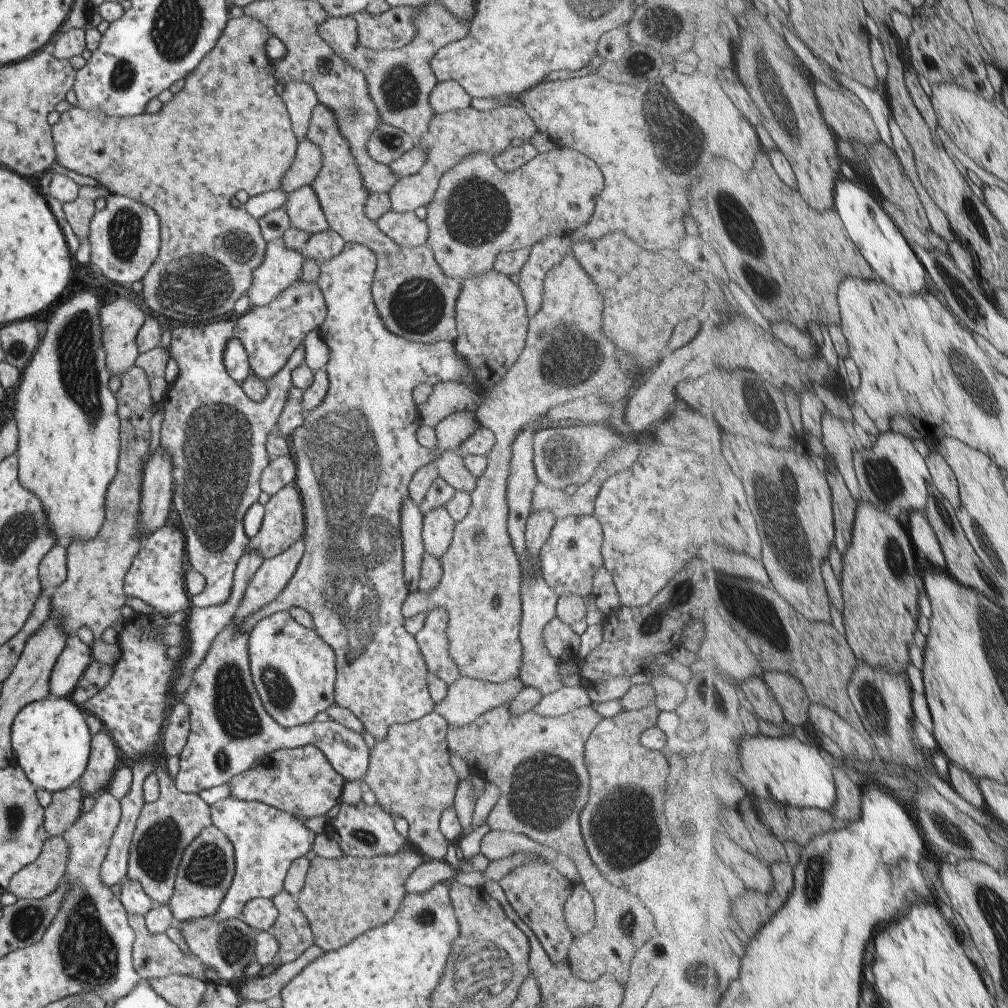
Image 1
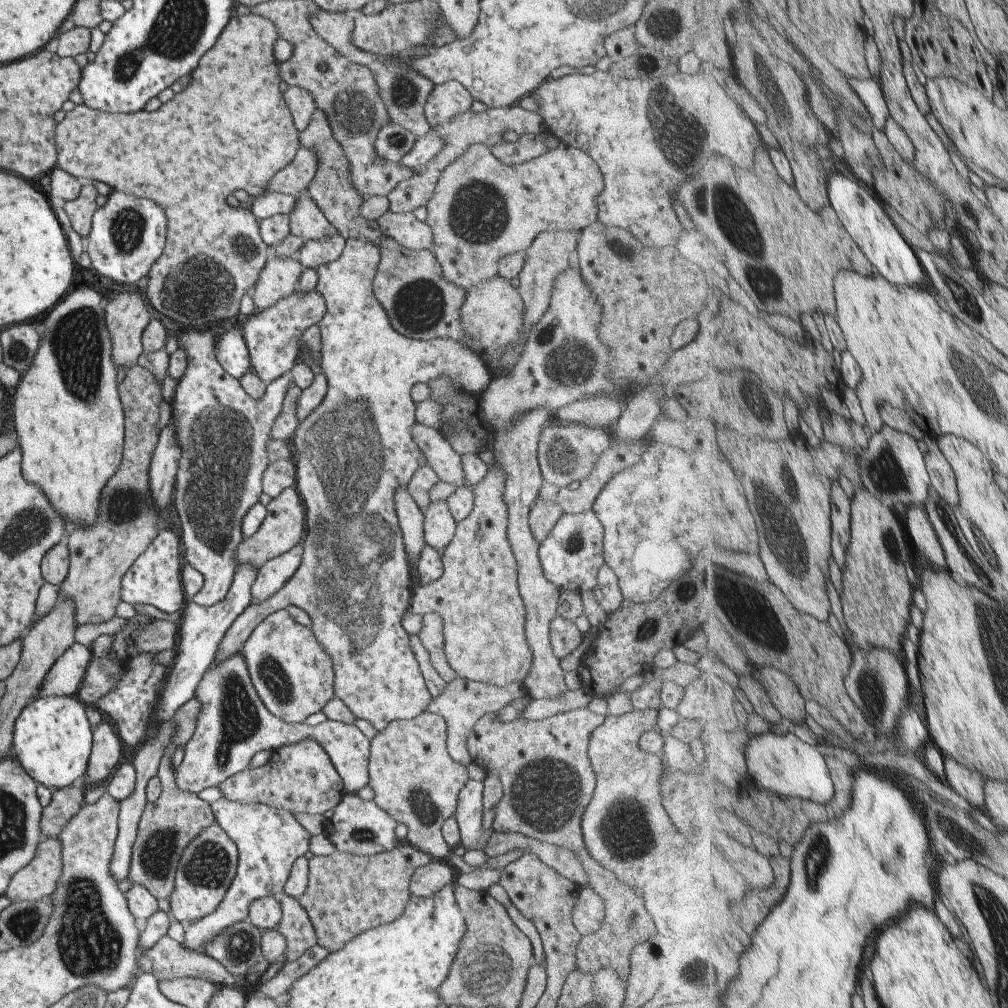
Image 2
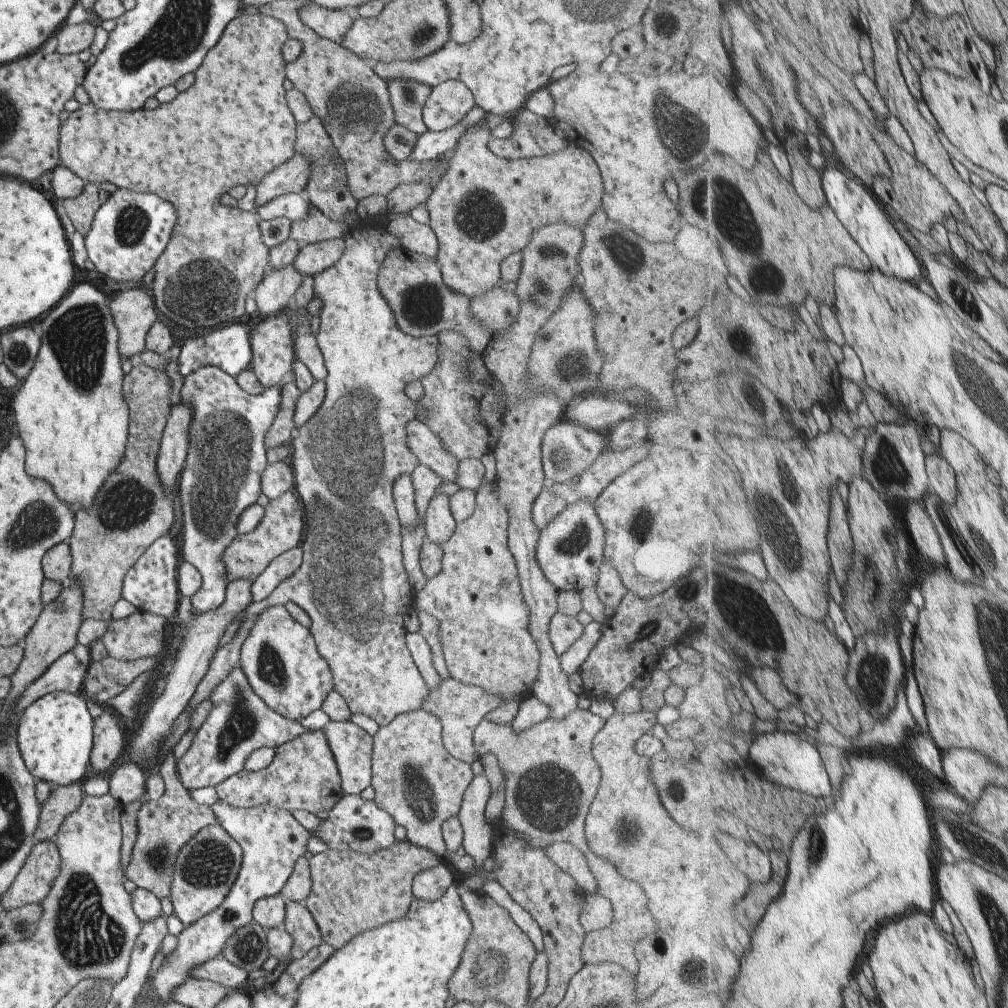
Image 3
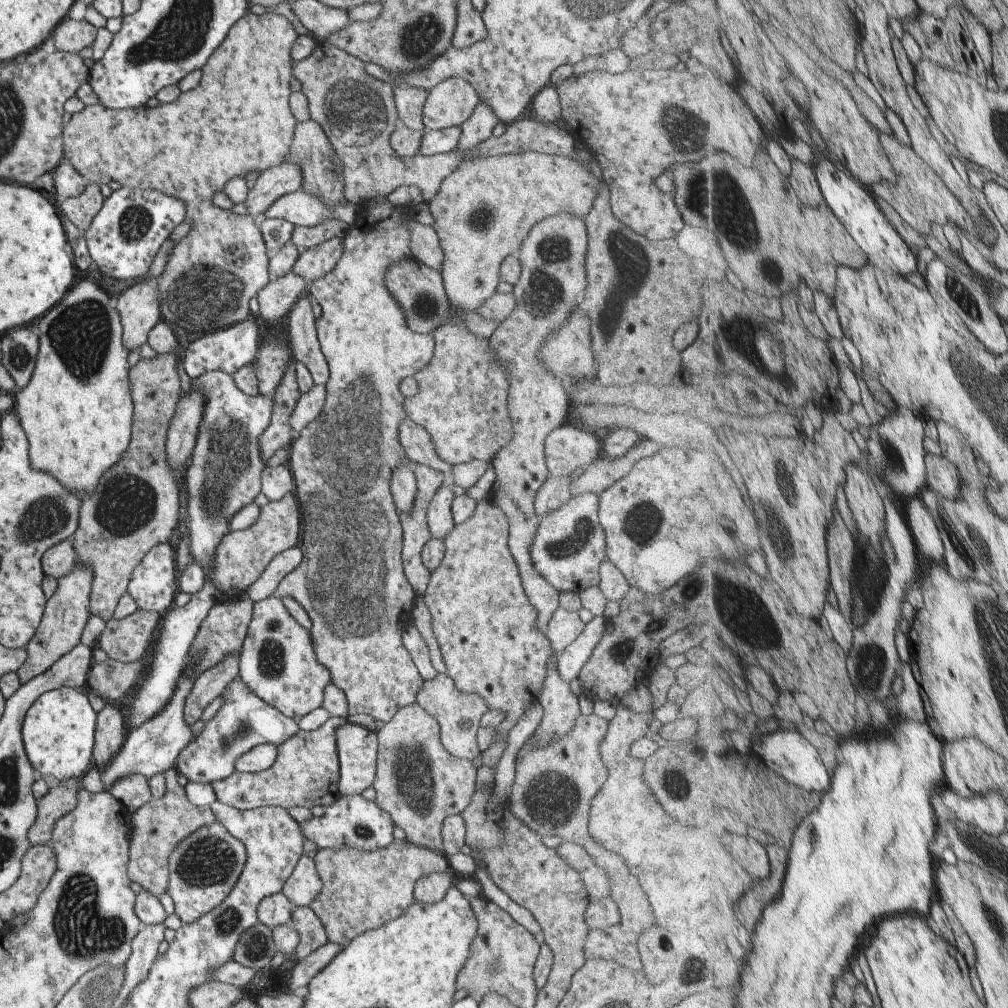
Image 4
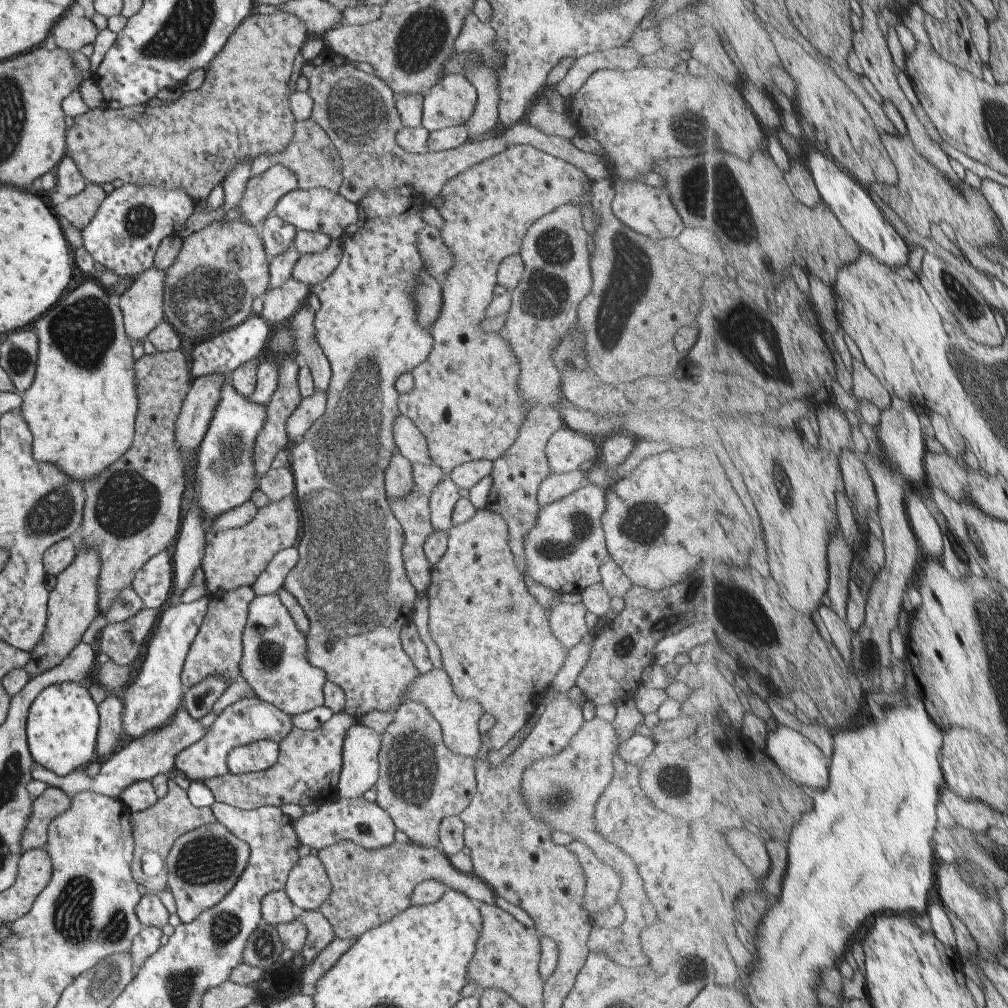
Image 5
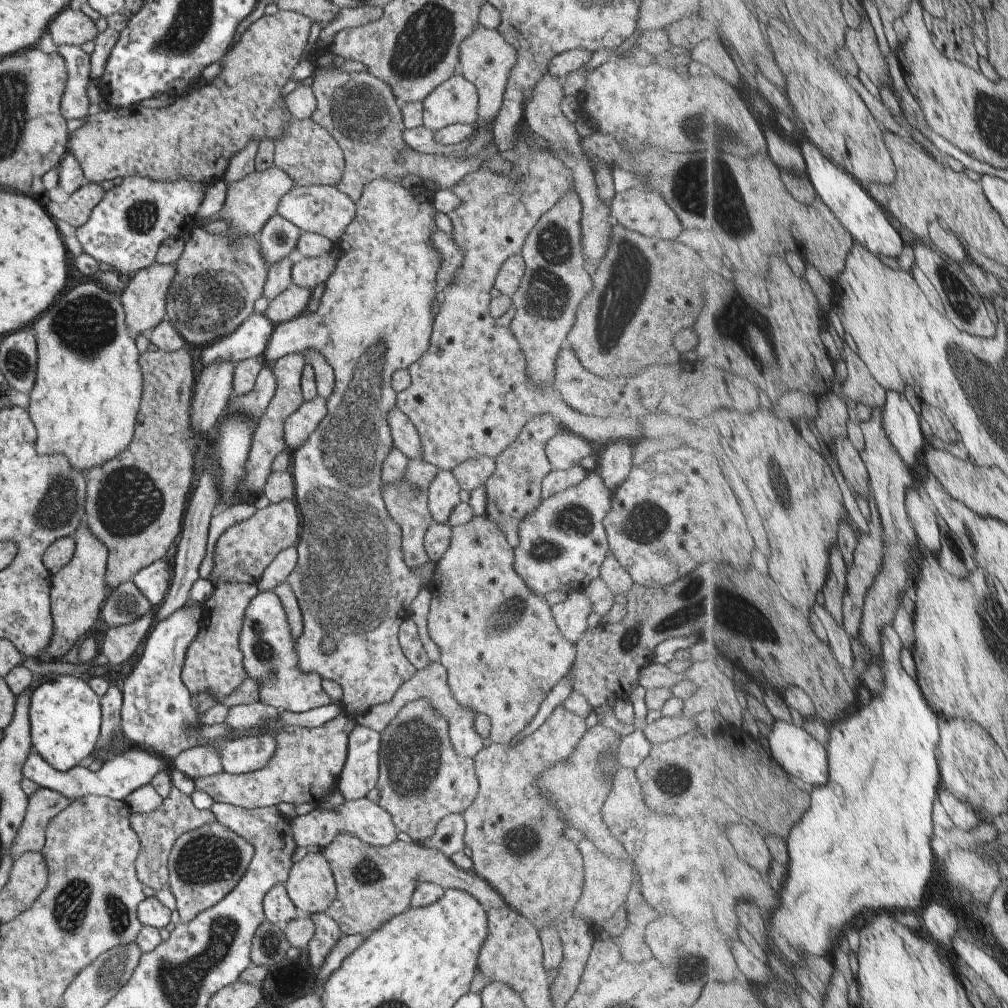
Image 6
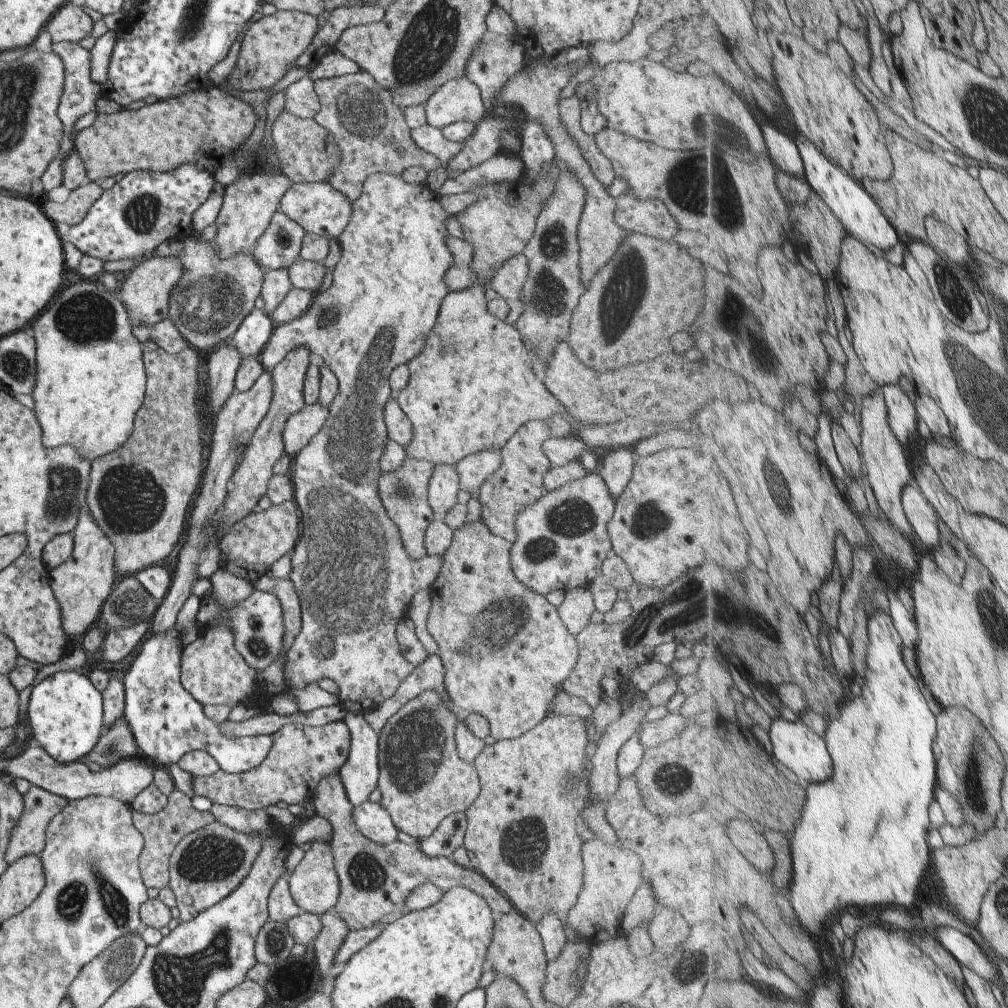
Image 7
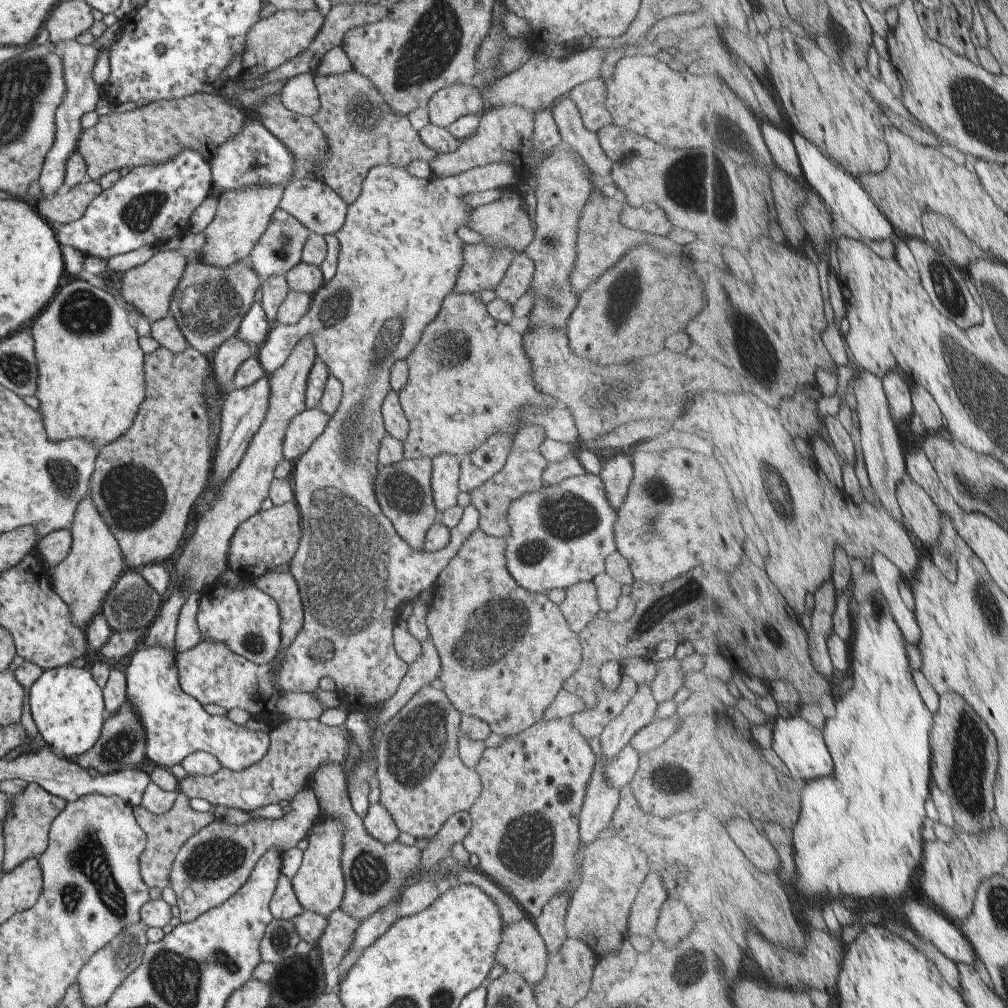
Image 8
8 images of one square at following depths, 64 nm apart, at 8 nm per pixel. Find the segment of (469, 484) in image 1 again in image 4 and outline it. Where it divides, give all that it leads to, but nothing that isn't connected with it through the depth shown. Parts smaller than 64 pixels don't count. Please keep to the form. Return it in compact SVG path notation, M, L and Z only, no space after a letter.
M410 417L400 424L400 444L402 444L406 456L412 460L414 465L417 463L426 465L442 472L447 479L450 478L454 466L444 462L436 454L436 448L434 448L434 442L432 442L430 434Z

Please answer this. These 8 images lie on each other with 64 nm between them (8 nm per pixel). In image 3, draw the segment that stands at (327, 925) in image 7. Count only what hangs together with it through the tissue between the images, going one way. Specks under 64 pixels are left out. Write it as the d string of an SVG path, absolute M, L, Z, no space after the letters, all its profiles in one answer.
M294 900L286 901L286 914L283 927L292 936L292 950L288 958L291 960L306 956L312 948L322 944L322 934L308 912L306 906Z

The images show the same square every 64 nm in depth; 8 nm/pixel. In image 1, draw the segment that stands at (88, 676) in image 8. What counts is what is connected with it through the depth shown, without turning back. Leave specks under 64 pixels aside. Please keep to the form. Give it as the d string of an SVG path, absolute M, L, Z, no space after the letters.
M46 698L28 703L11 728L13 763L20 766L34 788L53 793L76 784L84 774L92 737L83 710L68 698Z

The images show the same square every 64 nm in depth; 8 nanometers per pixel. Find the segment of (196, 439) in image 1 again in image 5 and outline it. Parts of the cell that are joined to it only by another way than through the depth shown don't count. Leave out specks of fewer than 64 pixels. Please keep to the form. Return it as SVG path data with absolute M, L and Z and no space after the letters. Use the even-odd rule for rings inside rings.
M229 377L224 378L224 386L220 390L220 404L210 420L210 426L198 444L196 458L194 500L198 500L204 512L206 536L210 536L208 527L216 516L241 506L250 500L252 492L259 489L259 479L254 468L254 445L258 432L266 422L266 405L254 402L236 392ZM203 591L198 600L171 605L163 612L162 618L148 642L146 656L144 656L144 662L140 666L136 680L131 681L123 689L124 731L130 738L138 738L152 730L160 730L176 716L176 712L182 706L185 706L186 688L182 684L181 674L188 649L204 620L209 597L210 594Z

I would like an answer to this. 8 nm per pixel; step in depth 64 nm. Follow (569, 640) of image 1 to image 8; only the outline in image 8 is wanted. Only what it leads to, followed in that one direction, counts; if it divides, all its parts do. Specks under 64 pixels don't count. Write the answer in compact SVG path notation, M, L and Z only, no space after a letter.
M593 580L570 586L559 608L573 632L579 634L601 610Z

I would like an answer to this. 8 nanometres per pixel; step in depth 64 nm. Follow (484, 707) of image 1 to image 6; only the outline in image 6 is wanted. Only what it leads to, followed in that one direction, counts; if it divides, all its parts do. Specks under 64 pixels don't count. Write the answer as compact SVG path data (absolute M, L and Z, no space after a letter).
M430 661L430 666L417 670L406 683L400 686L397 694L388 703L383 703L374 706L364 715L359 715L355 718L356 722L360 725L366 726L375 732L380 734L388 727L388 724L392 719L396 717L396 714L411 701L417 699L427 699L432 707L441 715L444 715L449 723L449 738L452 747L461 759L469 759L472 761L478 752L481 752L484 748L483 739L475 732L474 720L476 716L475 711L461 710L458 702L453 698L451 691L447 684L447 670L443 667L441 662Z

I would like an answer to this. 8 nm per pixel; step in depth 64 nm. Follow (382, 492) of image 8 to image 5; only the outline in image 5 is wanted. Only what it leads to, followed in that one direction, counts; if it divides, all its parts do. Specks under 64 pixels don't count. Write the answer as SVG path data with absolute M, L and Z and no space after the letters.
M411 463L411 473L414 476L414 488L412 492L406 496L406 500L396 500L396 498L388 497L388 504L394 517L402 525L403 528L403 565L408 575L408 580L414 588L424 596L427 588L431 583L432 566L426 555L424 554L423 544L426 538L432 534L433 528L430 522L429 500L432 496L432 490L440 484L444 478L444 471L436 465Z

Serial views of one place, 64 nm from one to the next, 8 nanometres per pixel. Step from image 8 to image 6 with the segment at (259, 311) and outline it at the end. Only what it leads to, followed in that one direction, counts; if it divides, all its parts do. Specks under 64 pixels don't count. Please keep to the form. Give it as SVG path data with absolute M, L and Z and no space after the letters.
M252 313L232 334L206 344L202 364L232 362L234 366L250 359L262 359L272 331L276 328L266 315Z

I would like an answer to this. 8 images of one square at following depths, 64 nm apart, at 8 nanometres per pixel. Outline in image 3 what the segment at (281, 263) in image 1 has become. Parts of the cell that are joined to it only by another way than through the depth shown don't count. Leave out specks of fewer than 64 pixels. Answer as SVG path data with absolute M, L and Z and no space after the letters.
M294 264L276 270L268 268L262 282L256 286L252 297L262 316L276 316L289 306L301 287L303 275L296 270Z

